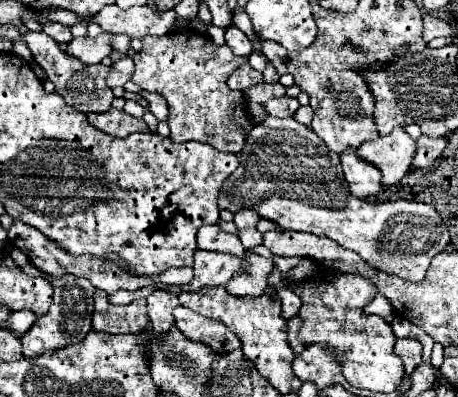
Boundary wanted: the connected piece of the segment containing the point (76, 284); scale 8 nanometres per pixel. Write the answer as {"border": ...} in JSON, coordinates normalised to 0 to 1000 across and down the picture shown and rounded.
{"border":[[[138,693],[133,703],[116,698],[111,718],[120,728],[116,743],[116,768],[107,773],[103,793],[85,798],[76,809],[76,819],[50,839],[46,864],[50,864],[50,894],[55,899],[81,899],[94,884],[107,879],[133,879],[159,864],[172,864],[172,854],[181,854],[194,834],[199,834],[199,783],[203,783],[203,743],[207,743],[207,723],[199,723],[199,713],[181,698],[164,698],[164,693]]]}

